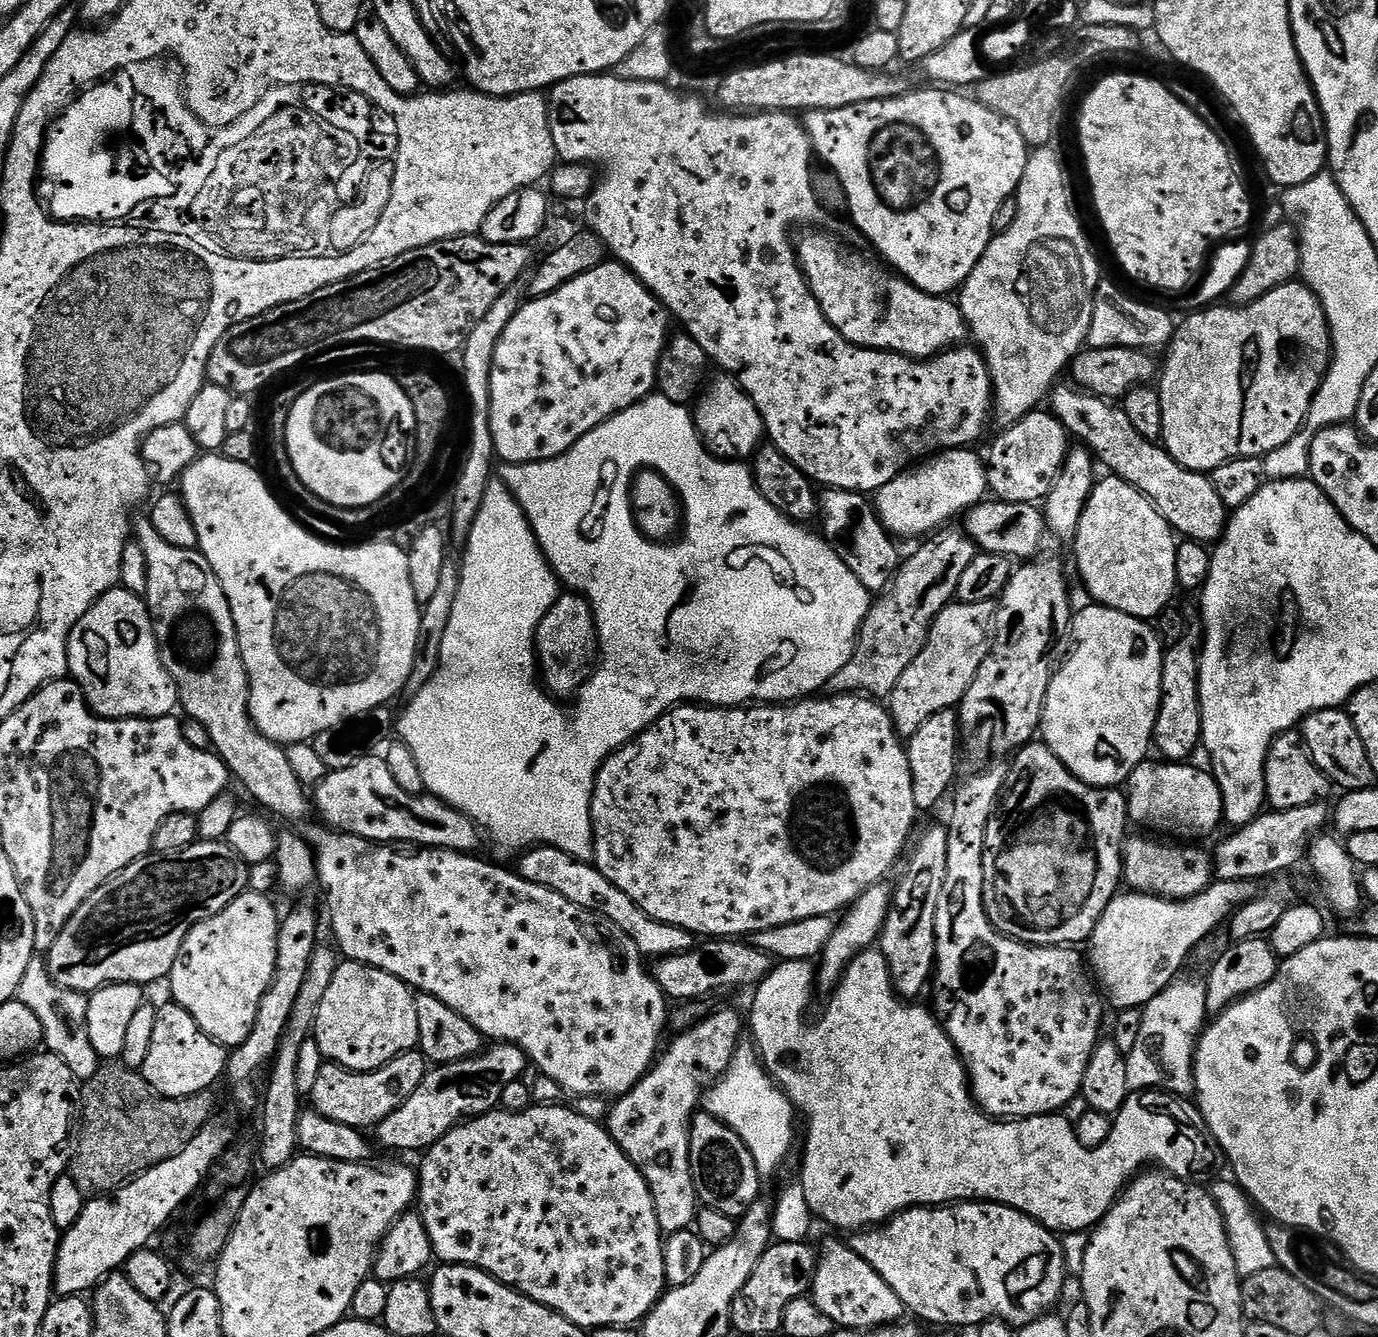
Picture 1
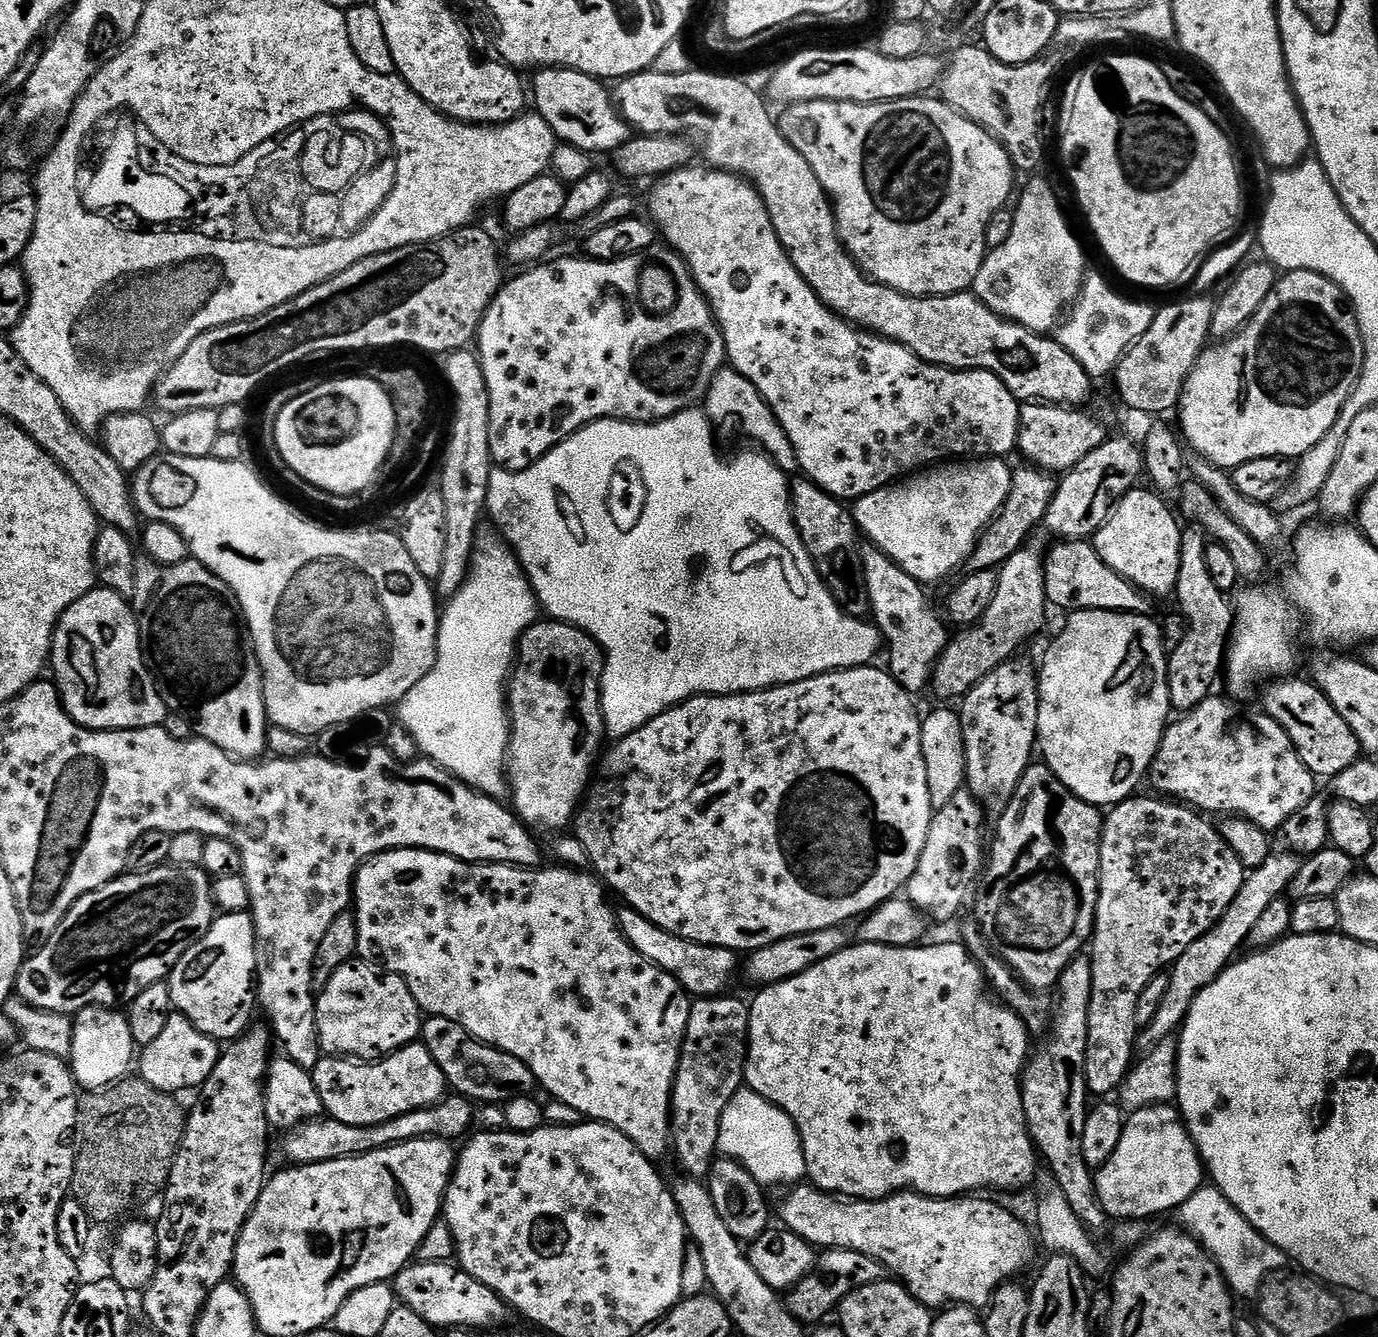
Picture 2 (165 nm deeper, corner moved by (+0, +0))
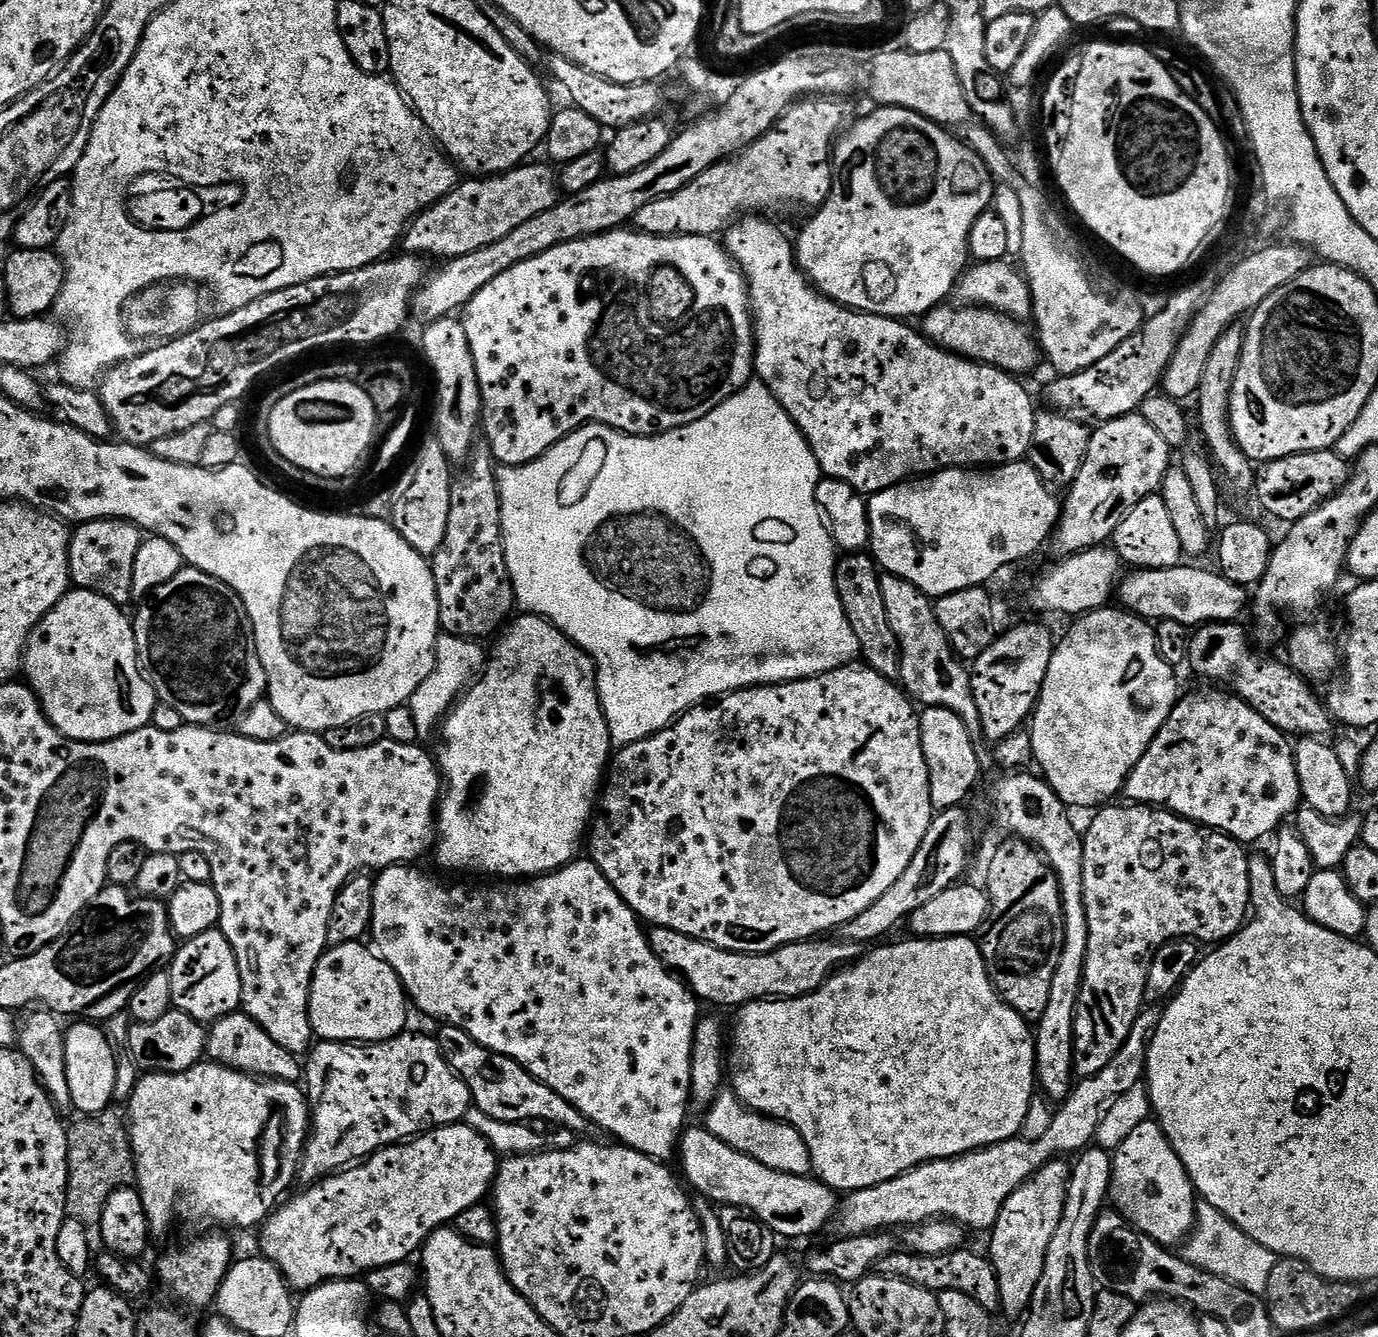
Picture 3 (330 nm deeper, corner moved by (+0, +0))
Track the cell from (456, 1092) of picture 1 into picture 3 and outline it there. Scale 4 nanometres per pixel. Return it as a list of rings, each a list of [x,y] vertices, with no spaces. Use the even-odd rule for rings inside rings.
[[[201,1062],[185,1072],[154,1072],[141,1075],[126,1106],[128,1106],[126,1116],[130,1121],[132,1155],[136,1157],[134,1184],[142,1198],[142,1206],[146,1206],[148,1226],[153,1237],[164,1236],[171,1230],[172,1215],[189,1216],[192,1220],[209,1220],[212,1226],[223,1226],[225,1229],[232,1227],[254,1227],[253,1229],[255,1229],[257,1226],[263,1225],[264,1221],[276,1211],[278,1201],[281,1199],[279,1196],[292,1183],[294,1185],[297,1183],[300,1162],[304,1158],[304,1146],[310,1135],[310,1105],[307,1095],[302,1091],[299,1083],[286,1084],[281,1080],[247,1076],[244,1072],[236,1071],[235,1068],[225,1068],[223,1064]]]

